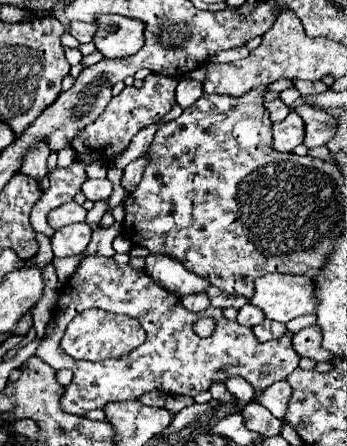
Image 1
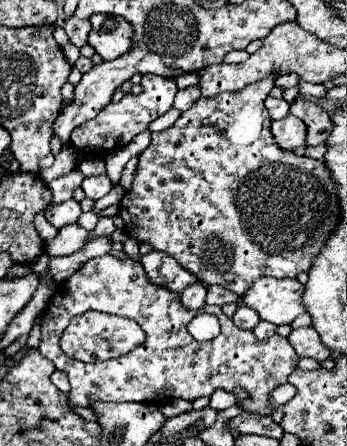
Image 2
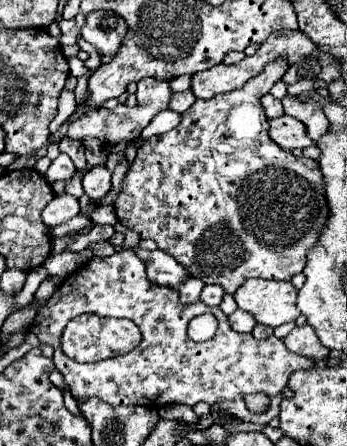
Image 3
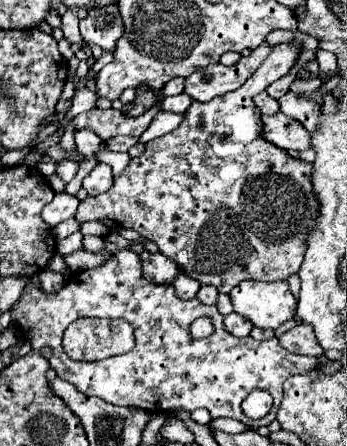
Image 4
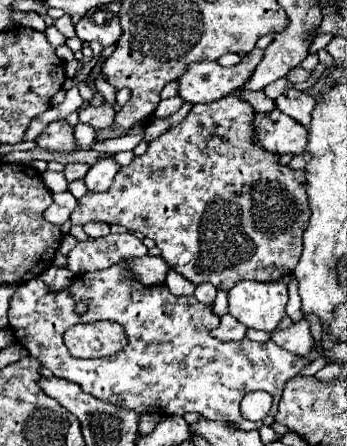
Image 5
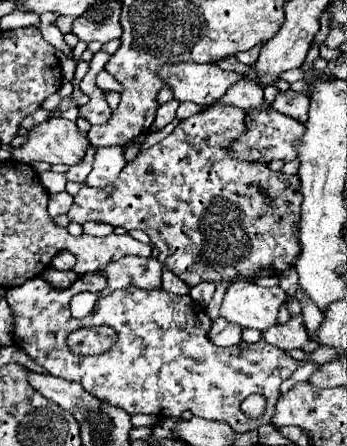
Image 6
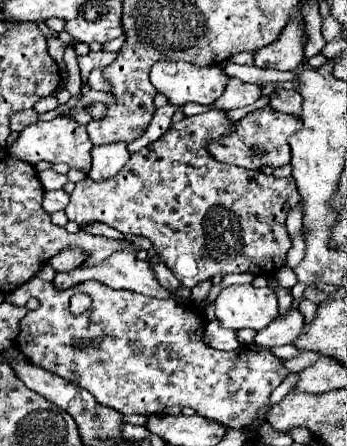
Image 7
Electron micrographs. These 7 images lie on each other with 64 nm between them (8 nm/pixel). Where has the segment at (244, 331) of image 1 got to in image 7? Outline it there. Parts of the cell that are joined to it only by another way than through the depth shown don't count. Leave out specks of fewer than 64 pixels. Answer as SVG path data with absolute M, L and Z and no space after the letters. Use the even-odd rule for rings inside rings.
M38 276L18 286L14 292L6 294L6 302L14 306L26 306L32 298L38 300L34 310L28 310L20 320L20 332L16 338L16 348L28 356L28 360L56 376L62 376L70 382L86 388L100 404L116 408L122 414L170 414L178 416L182 408L196 410L198 416L220 422L228 428L242 430L254 424L260 418L266 418L270 412L270 394L278 384L290 374L282 358L274 356L270 348L240 346L230 352L214 350L204 342L206 318L198 314L196 308L182 304L176 296L152 298L136 294L130 290L114 290L96 280L86 280L68 290L58 290L52 282L40 280ZM78 292L86 292L92 298L92 308L80 316L70 312L70 298ZM78 338L84 338L92 344L86 350L76 350L74 344Z

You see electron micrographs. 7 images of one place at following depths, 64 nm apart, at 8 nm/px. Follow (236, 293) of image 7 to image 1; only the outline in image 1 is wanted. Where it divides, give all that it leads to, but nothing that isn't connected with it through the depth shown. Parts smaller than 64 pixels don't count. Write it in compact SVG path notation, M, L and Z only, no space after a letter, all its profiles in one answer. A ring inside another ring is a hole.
M266 274L266 276L260 276L256 280L256 294L252 296L250 302L256 304L258 308L262 308L266 318L286 324L292 318L316 312L316 306L318 306L316 304L318 302L316 284L314 284L312 278L308 278L304 274L300 274L300 276L294 276L294 274Z

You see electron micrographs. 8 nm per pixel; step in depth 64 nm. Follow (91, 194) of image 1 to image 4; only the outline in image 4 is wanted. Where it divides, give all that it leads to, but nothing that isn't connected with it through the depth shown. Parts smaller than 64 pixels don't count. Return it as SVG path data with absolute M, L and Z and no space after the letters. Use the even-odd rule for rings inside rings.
M96 164L96 168L84 178L84 190L90 196L98 196L110 190L112 186L112 168L108 168L108 164Z

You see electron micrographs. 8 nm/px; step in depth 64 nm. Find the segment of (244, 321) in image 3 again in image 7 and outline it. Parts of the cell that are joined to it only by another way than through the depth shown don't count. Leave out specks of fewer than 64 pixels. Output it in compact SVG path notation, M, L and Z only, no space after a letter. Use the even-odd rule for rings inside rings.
M218 320L208 322L206 332L204 332L204 340L208 340L208 344L216 350L232 350L232 348L240 346L236 330L224 328Z

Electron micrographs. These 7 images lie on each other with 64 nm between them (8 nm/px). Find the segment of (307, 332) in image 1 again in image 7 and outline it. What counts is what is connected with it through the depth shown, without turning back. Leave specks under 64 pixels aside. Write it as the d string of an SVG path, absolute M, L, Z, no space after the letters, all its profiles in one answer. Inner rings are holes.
M290 310L286 316L278 318L276 322L268 324L268 328L256 332L256 344L260 346L284 346L294 344L304 330L304 316L298 310Z

